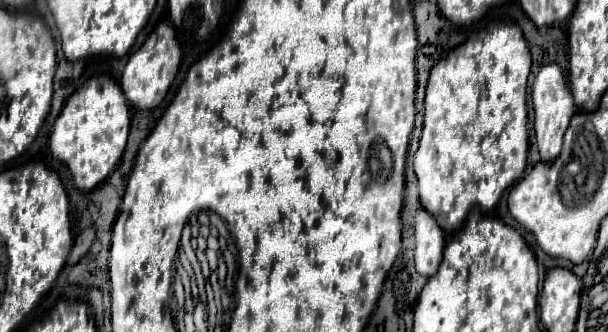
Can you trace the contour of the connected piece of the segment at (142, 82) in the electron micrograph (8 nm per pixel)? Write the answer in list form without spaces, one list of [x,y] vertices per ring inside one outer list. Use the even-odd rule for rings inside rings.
[[[160,21],[156,29],[146,37],[142,47],[130,55],[124,67],[120,87],[128,97],[128,101],[140,109],[154,109],[164,99],[170,83],[174,81],[180,67],[180,59],[182,51],[176,41],[176,31],[172,27],[172,21]]]

